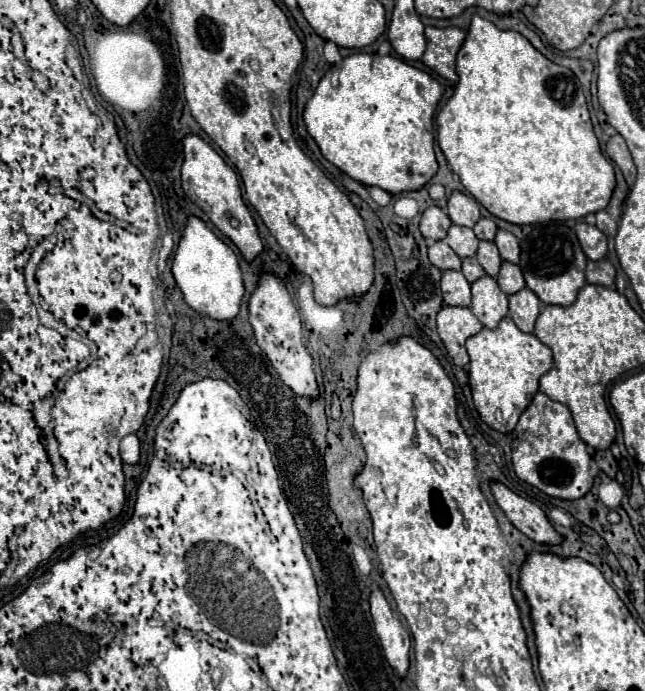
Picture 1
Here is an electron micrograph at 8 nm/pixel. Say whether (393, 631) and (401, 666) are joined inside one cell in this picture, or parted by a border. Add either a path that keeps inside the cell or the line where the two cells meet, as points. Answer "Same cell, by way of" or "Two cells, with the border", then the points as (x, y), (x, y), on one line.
Same cell, by way of (401, 664)

